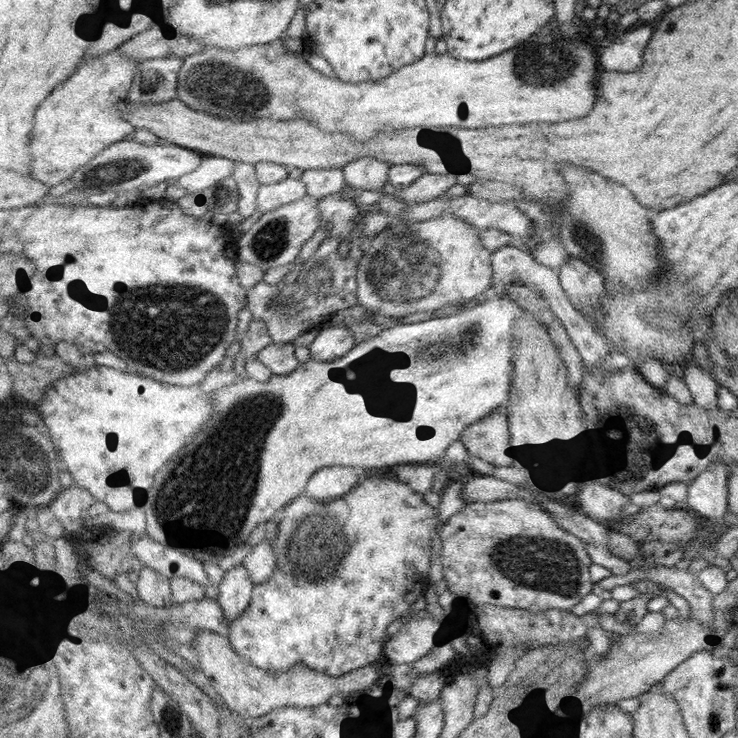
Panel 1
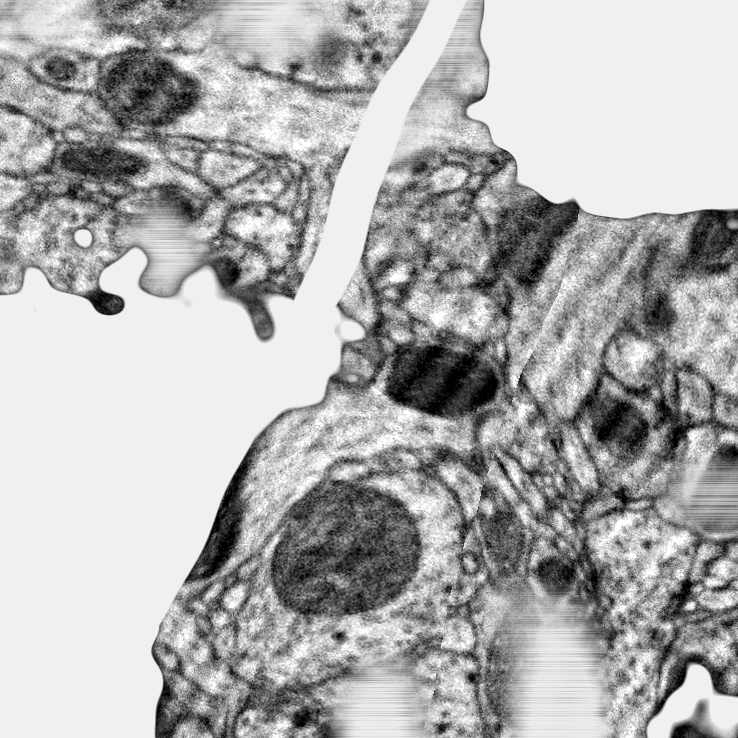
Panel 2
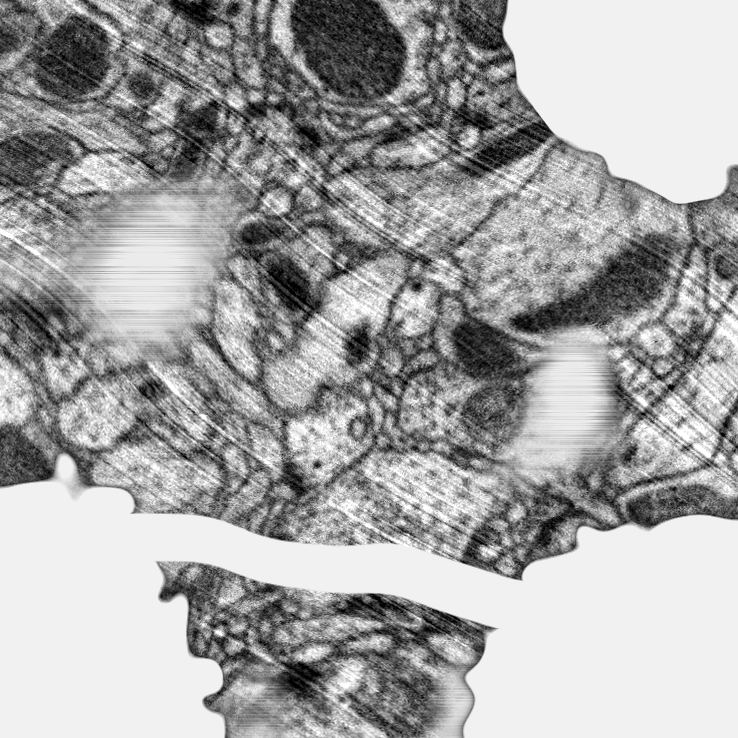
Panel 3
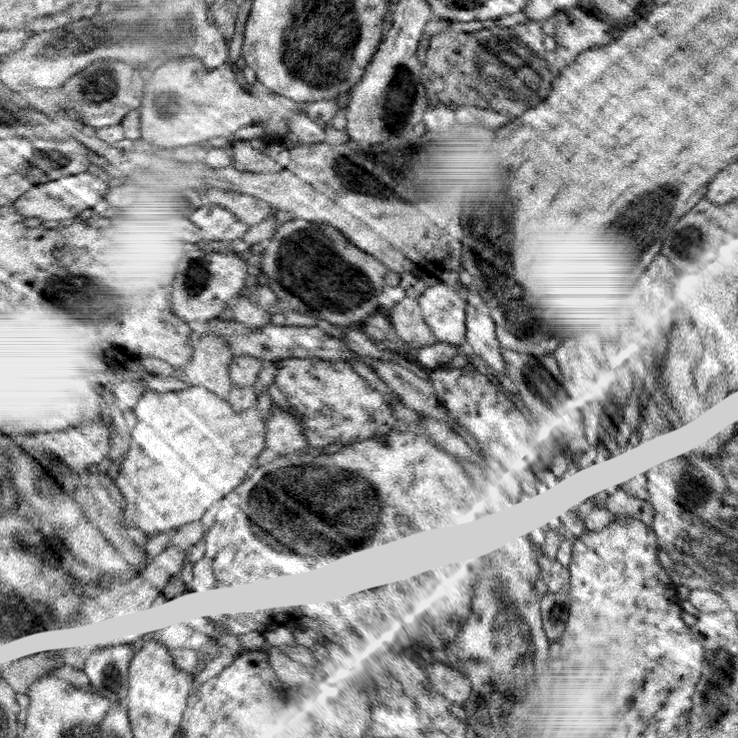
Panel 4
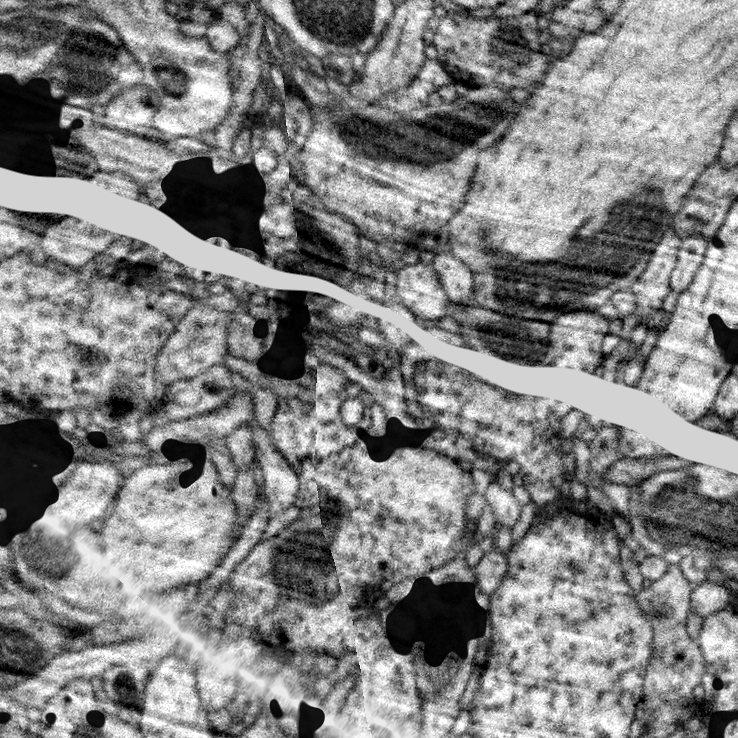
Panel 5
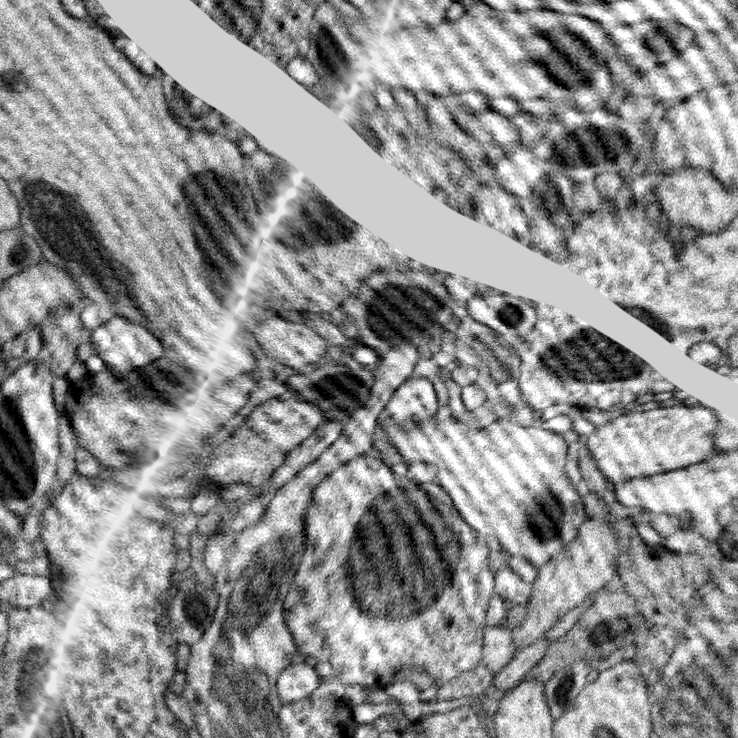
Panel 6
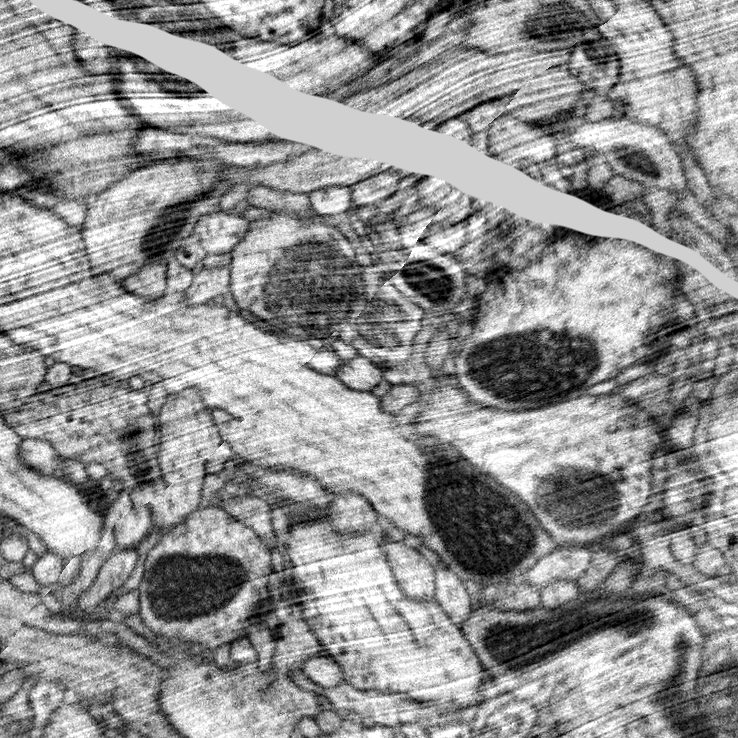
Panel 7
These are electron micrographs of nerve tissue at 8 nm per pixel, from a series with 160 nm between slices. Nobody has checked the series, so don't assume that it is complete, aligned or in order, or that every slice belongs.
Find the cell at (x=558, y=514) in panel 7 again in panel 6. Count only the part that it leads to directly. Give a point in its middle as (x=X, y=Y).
(x=647, y=443)

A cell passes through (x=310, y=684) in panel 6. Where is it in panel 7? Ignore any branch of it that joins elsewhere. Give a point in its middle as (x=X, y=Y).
(x=322, y=670)

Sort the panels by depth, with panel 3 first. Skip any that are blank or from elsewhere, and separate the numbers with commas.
3, 5, 4, 6, 2, 1, 7

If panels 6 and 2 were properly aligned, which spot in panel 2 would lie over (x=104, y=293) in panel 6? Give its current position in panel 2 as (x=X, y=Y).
(x=656, y=321)

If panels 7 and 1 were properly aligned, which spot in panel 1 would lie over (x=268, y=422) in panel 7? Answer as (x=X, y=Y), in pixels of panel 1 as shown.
(x=425, y=400)

